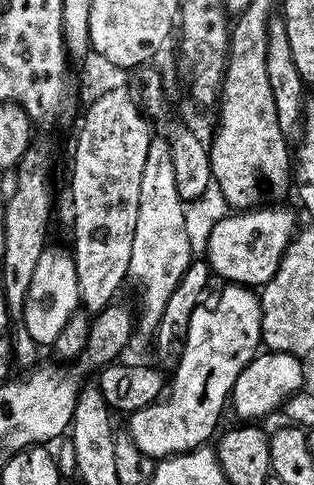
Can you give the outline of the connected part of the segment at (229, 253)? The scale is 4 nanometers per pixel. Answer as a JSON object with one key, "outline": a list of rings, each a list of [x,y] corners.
{"outline":[[[267,203],[261,207],[253,209],[243,209],[235,212],[235,217],[222,217],[210,229],[210,234],[206,237],[206,254],[204,260],[210,267],[210,272],[215,278],[223,277],[223,282],[247,287],[261,287],[267,285],[276,275],[280,267],[280,259],[288,247],[288,243],[293,239],[296,232],[294,225],[294,213],[290,209],[285,209],[282,203]]]}

